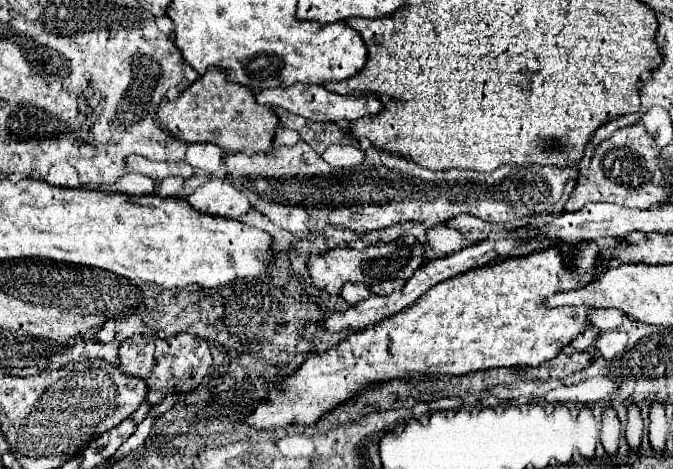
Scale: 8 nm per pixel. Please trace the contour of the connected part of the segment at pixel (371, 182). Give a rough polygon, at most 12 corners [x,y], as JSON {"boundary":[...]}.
{"boundary":[[309,143],[225,159],[291,227],[359,235],[551,209],[569,169],[427,171],[367,149],[337,169]]}

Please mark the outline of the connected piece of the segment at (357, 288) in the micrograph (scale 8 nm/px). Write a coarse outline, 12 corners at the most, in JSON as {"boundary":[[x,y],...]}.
{"boundary":[[345,283],[341,297],[351,305],[371,295],[365,283]]}

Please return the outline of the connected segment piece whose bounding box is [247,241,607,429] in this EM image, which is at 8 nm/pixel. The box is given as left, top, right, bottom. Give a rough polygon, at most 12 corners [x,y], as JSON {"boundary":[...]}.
{"boundary":[[595,241],[501,259],[307,361],[259,429],[315,425],[375,381],[553,359],[603,275]]}

